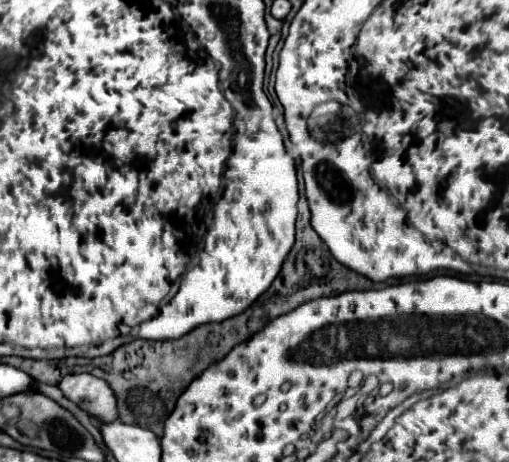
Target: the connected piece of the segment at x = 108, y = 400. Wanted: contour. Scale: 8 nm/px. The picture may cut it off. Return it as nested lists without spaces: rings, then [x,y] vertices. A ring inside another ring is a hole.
[[[70,374],[60,382],[60,390],[68,400],[76,402],[88,416],[96,420],[114,422],[118,418],[116,396],[112,388],[96,376]]]

